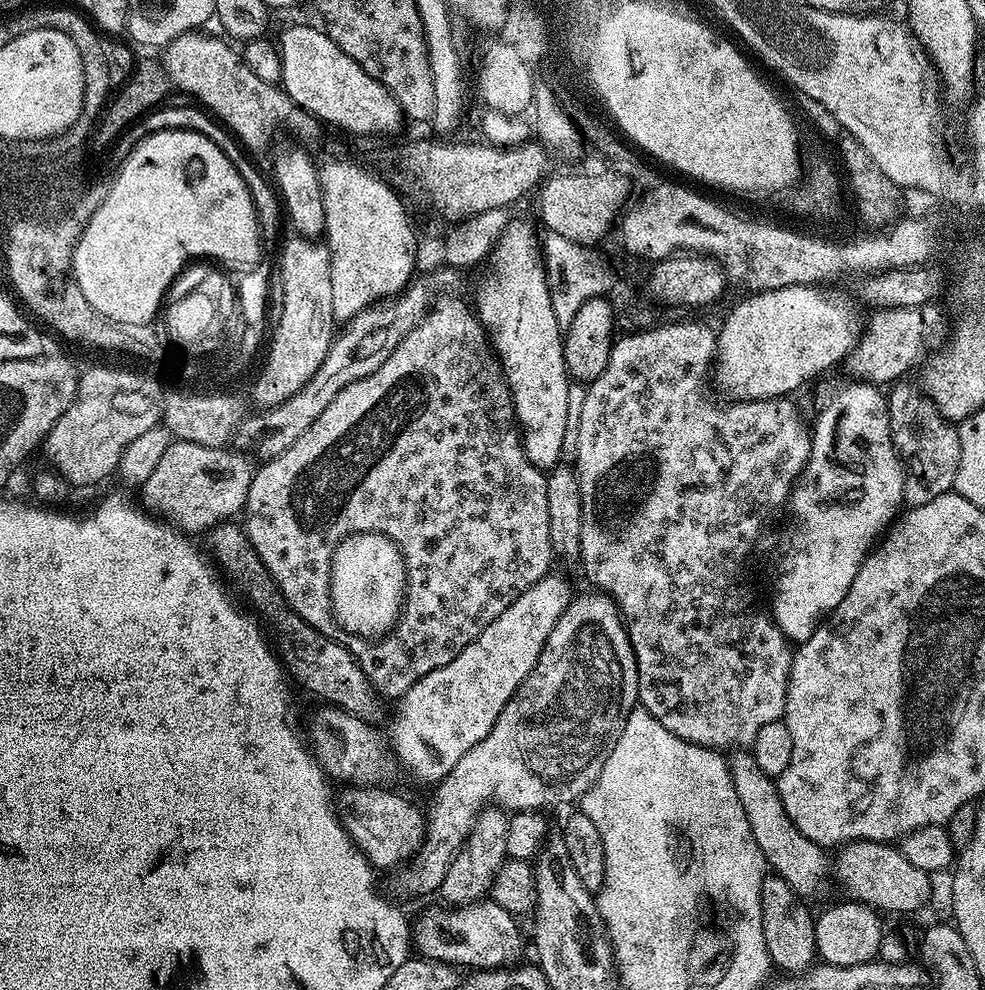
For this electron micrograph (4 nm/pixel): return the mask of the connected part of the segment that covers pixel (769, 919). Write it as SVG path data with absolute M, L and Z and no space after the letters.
M775 874L765 875L764 881L762 882L762 890L760 891L760 905L762 906L762 938L766 938L766 950L768 951L768 957L772 959L772 968L778 970L781 968L781 973L784 974L801 974L807 972L809 968L813 967L814 961L817 959L816 955L816 916L814 912L811 912L807 908L805 897L802 897L796 893L790 886L790 882L786 882L781 876Z

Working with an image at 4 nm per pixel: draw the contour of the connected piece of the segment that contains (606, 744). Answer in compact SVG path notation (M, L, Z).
M588 591L592 592L573 595L568 609L560 615L554 630L550 630L534 670L515 696L510 698L510 702L506 702L490 734L486 734L486 738L482 738L474 750L466 750L466 754L458 758L454 770L450 770L450 774L446 774L446 778L435 785L432 805L426 808L424 847L403 869L405 872L400 884L406 891L424 896L427 892L435 893L439 889L442 878L446 878L450 862L470 834L476 815L485 808L495 806L509 813L549 810L555 804L579 801L598 779L632 710L637 707L638 670L620 608L603 592Z

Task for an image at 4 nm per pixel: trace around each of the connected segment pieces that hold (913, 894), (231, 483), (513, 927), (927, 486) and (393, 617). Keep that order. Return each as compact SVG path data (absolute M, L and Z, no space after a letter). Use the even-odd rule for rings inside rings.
M855 840L852 844L843 845L834 856L834 880L844 887L849 901L869 904L881 914L887 912L916 912L932 896L933 877L927 872L918 870L905 856L899 847L891 843L870 842L869 840Z
M173 439L158 466L154 466L154 474L150 474L150 478L139 485L139 503L151 515L185 534L207 533L217 524L239 517L250 494L254 460L247 451L231 452L230 449L228 446L198 446L194 442Z
M492 899L439 907L430 909L416 924L416 948L420 951L417 953L423 959L437 960L467 970L506 968L521 959L519 956L524 952L524 940L526 944L525 933L524 936L520 933L521 921L502 910L502 906Z
M901 378L887 389L890 438L900 461L904 463L904 504L917 508L938 494L953 491L952 483L958 474L960 429L934 406L919 383Z
M360 532L348 536L336 548L331 562L331 604L332 615L337 627L356 636L376 640L386 632L391 633L399 623L402 614L404 594L407 591L407 572L404 555L399 545L386 535L377 532Z

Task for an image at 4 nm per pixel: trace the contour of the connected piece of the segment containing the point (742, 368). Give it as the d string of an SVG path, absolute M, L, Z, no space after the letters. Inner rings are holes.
M791 284L790 286L782 286L774 290L756 290L750 294L741 304L736 304L732 308L732 313L724 320L724 325L719 325L718 335L716 338L716 358L714 361L714 380L716 376L716 384L725 392L725 397L735 398L738 400L774 400L777 398L788 398L799 390L803 384L811 382L815 376L820 376L823 372L828 372L832 367L843 365L848 355L854 350L854 346L860 340L862 331L862 316L860 320L861 305L855 299L851 300L848 296L827 296L825 289L820 286L811 284Z

